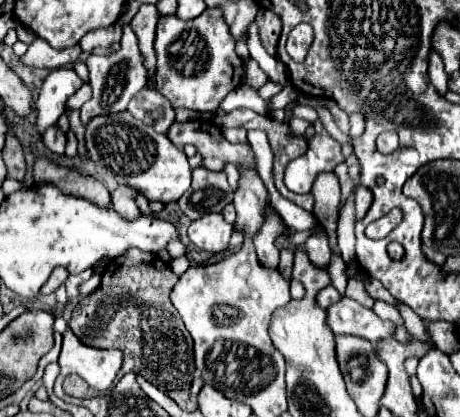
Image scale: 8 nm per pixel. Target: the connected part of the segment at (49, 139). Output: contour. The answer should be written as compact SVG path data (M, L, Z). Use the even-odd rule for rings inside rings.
M57 123L51 125L51 127L43 133L43 141L45 141L45 145L47 145L53 153L65 153L67 137L65 137L65 133L61 133L61 129L57 129Z

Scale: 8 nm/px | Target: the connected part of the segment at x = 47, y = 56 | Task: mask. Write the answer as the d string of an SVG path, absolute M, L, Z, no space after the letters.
M35 37L33 43L29 45L27 53L21 57L21 61L25 65L31 65L31 67L47 67L47 69L57 69L57 67L65 67L69 63L75 63L79 57L81 57L81 47L79 45L73 45L69 49L53 49L47 45L45 39L41 37Z

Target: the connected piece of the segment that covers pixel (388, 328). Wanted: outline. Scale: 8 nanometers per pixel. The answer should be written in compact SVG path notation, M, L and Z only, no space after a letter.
M341 297L335 305L331 305L327 315L329 327L335 335L357 335L373 343L393 337L397 329L393 321L383 321L373 313L373 309L367 309L349 297Z

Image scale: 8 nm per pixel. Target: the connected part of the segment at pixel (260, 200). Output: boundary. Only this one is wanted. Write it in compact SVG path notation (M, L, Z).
M239 167L239 187L235 189L233 199L233 205L237 209L235 227L243 229L247 237L253 237L253 233L263 223L263 207L267 201L269 195L259 173L255 169Z

